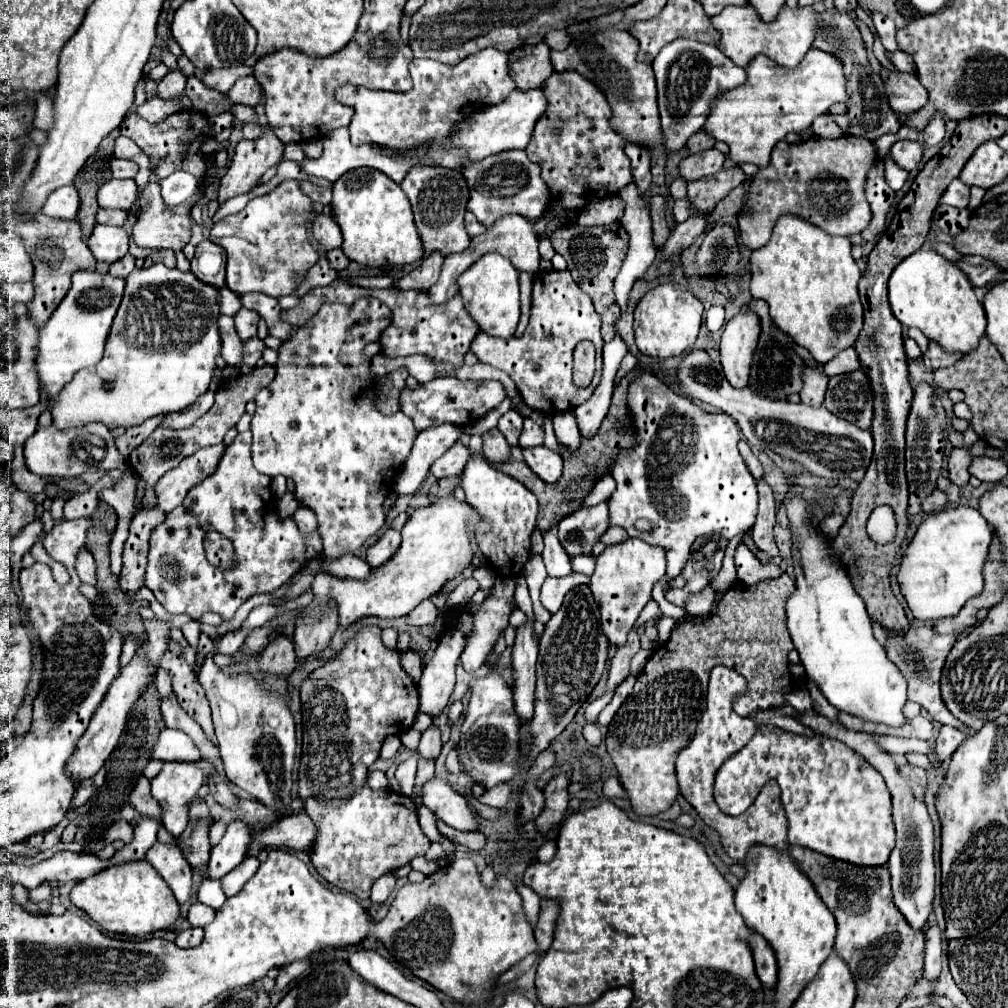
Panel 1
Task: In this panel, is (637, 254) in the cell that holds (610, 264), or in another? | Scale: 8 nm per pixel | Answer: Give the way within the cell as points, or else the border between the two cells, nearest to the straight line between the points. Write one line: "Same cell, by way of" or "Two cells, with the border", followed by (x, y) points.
Two cells, with the border (619, 223), (624, 226), (629, 235), (628, 250), (620, 272), (617, 274), (613, 284), (616, 305), (621, 309), (622, 314)

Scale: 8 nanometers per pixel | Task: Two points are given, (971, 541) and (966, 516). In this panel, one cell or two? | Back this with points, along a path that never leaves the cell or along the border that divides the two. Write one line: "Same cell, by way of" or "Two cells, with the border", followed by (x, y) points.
Same cell, by way of (971, 528)

